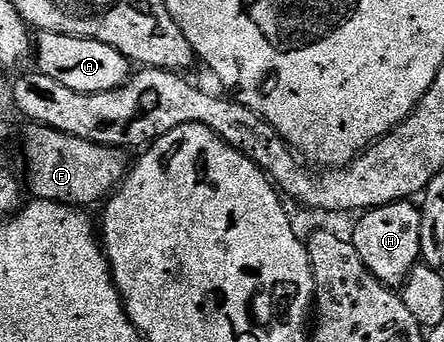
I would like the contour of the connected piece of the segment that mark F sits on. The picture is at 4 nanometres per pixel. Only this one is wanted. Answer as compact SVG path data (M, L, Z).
M37 123L29 126L22 141L22 153L26 156L28 189L35 198L43 201L58 201L62 205L90 207L105 202L114 190L126 180L127 154L108 145L97 145Z

